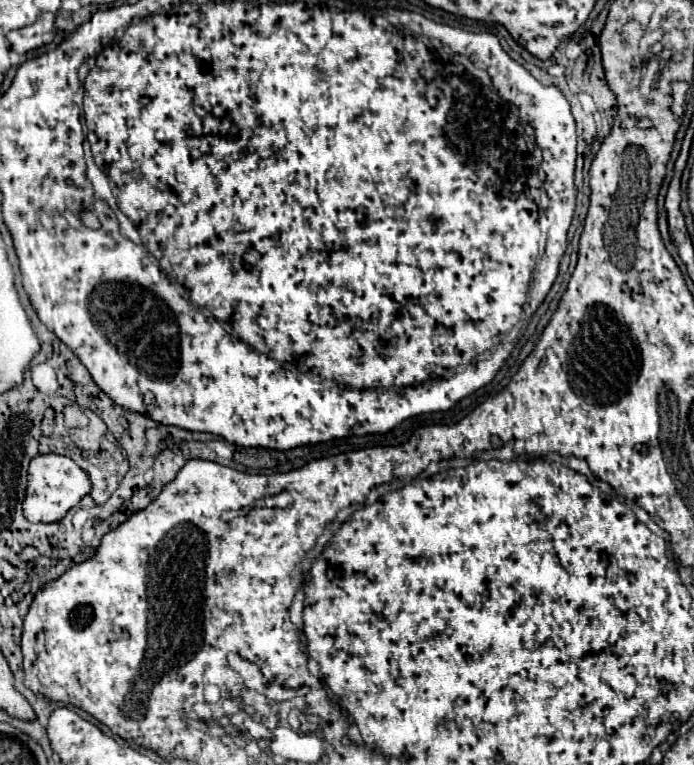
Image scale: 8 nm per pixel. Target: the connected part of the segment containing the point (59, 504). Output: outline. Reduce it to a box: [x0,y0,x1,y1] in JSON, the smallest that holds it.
[23,456,91,522]

